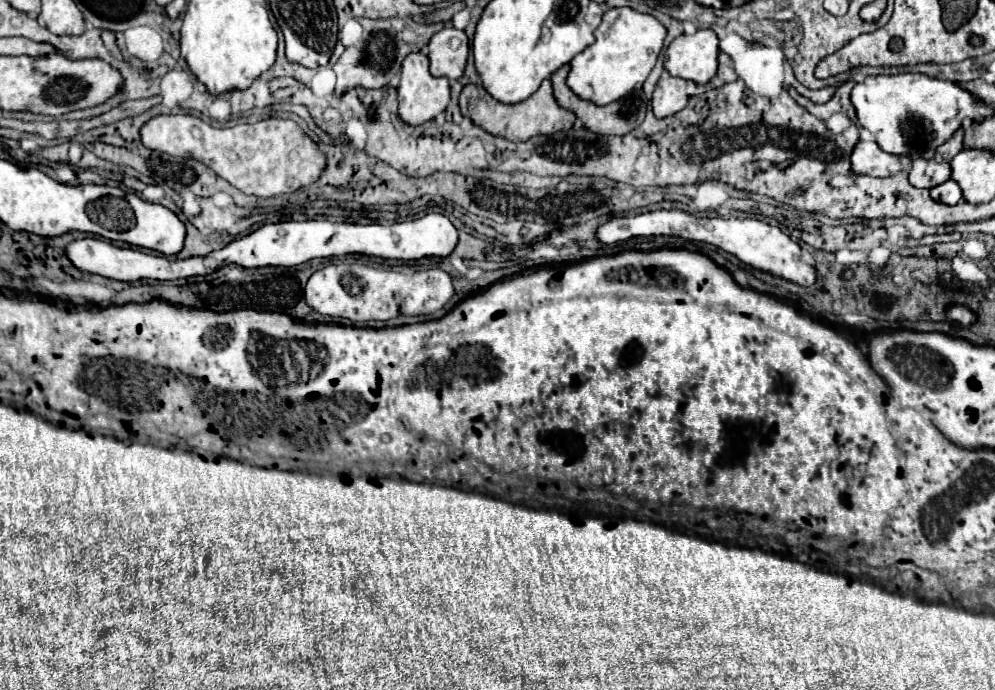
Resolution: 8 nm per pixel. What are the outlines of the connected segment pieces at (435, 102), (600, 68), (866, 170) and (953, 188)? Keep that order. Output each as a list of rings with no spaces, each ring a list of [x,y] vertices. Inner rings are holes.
[[[422,51],[410,53],[402,63],[402,75],[398,85],[398,113],[400,117],[410,125],[422,125],[430,119],[434,119],[438,113],[446,109],[450,101],[450,85],[446,77],[434,77],[430,75],[430,59]]]
[[[610,7],[604,11],[594,37],[596,41],[570,61],[572,71],[568,75],[568,85],[582,99],[608,105],[646,81],[662,51],[666,27],[654,15],[638,13],[632,7]]]
[[[864,135],[852,153],[852,169],[858,175],[872,175],[872,177],[888,177],[890,165],[900,163],[900,155],[886,153],[880,145],[870,137]]]
[[[948,179],[936,187],[930,189],[930,195],[934,201],[940,201],[940,203],[946,203],[946,205],[956,205],[962,201],[962,191],[960,191],[960,185],[954,181],[954,179]]]

